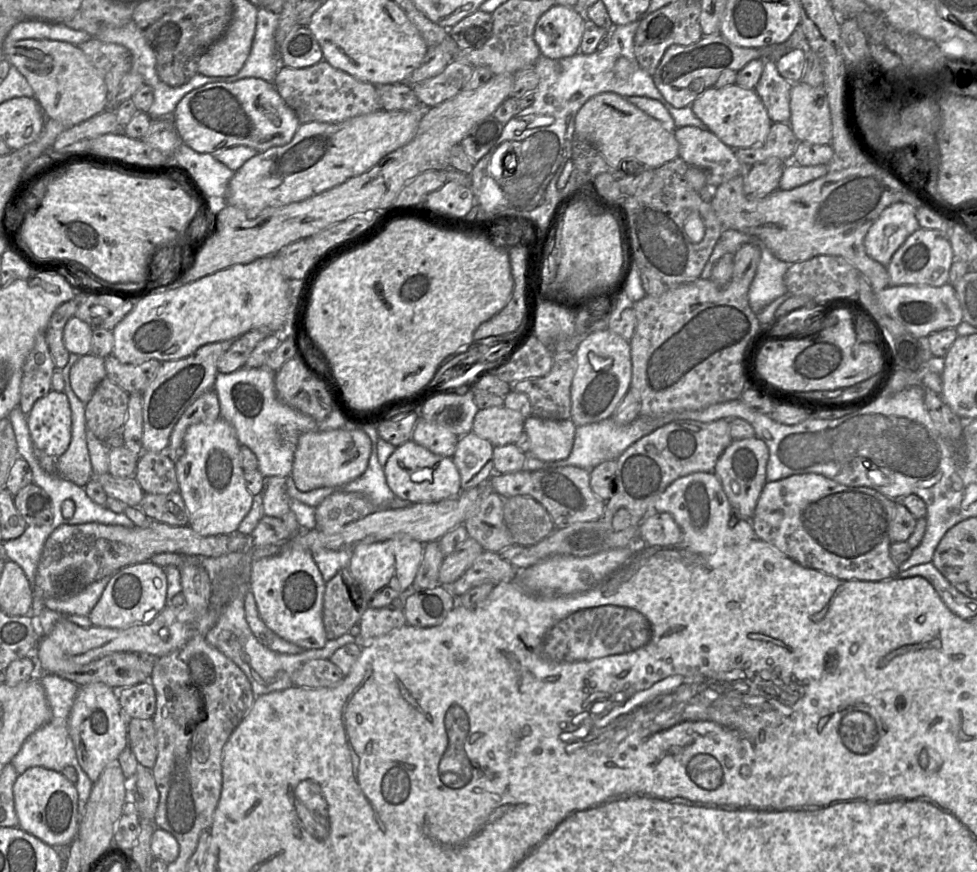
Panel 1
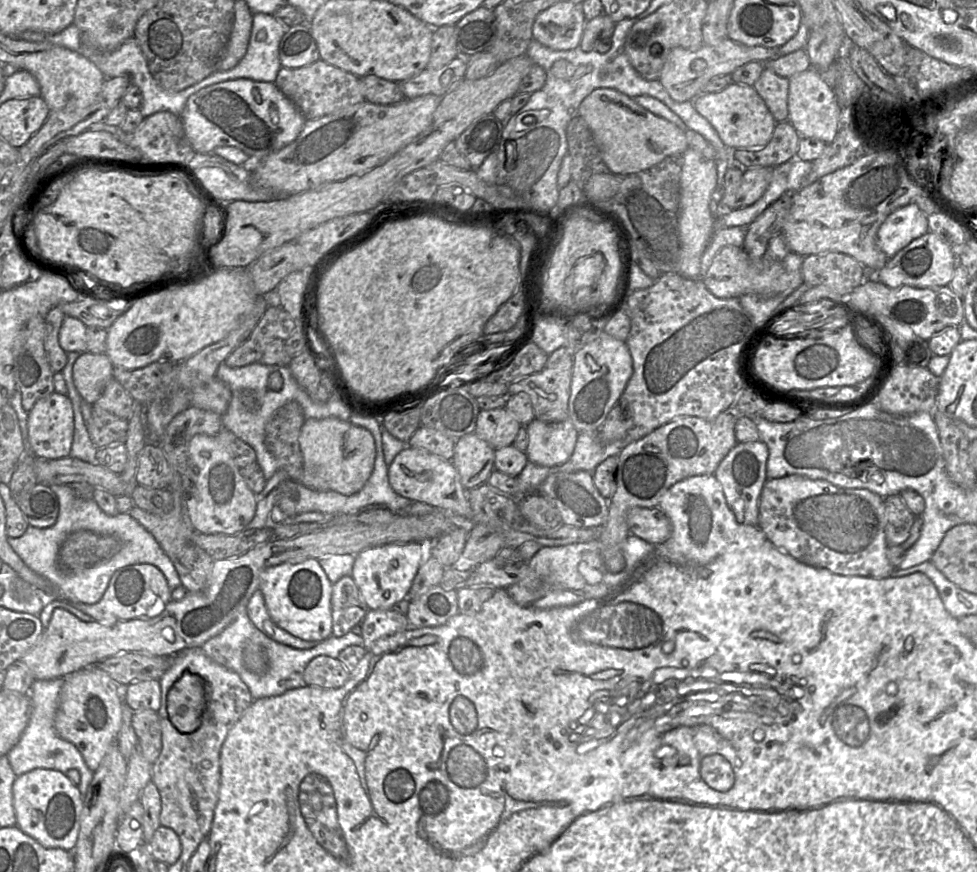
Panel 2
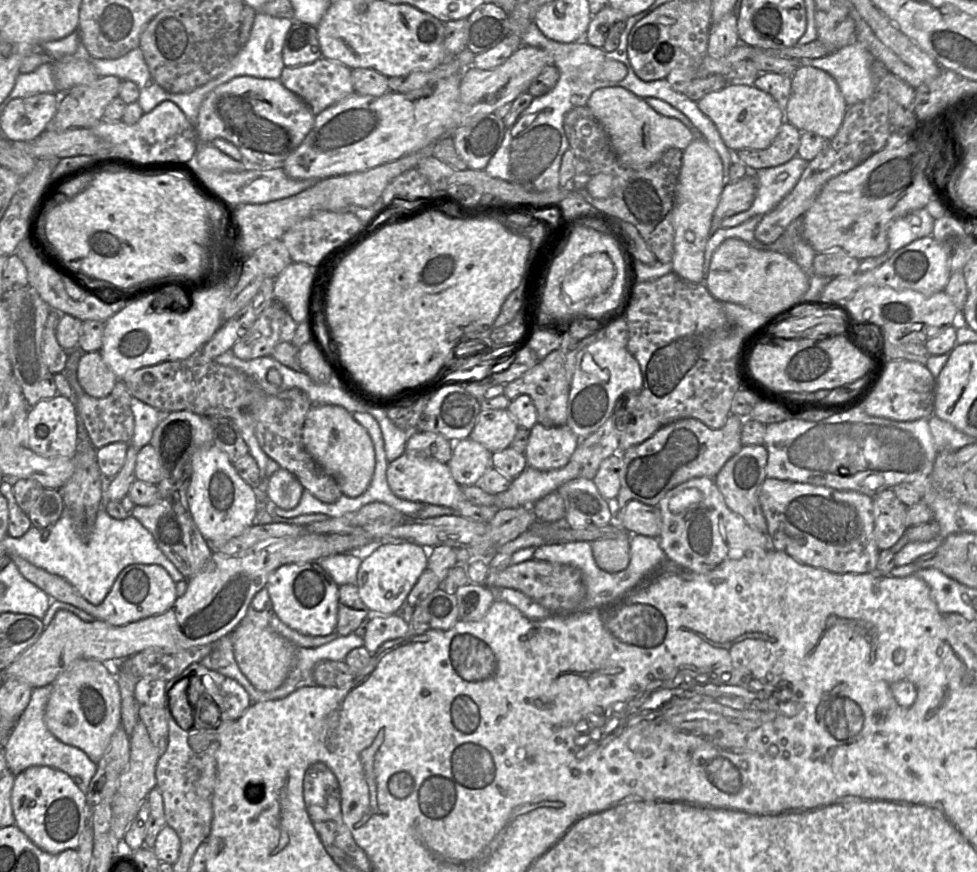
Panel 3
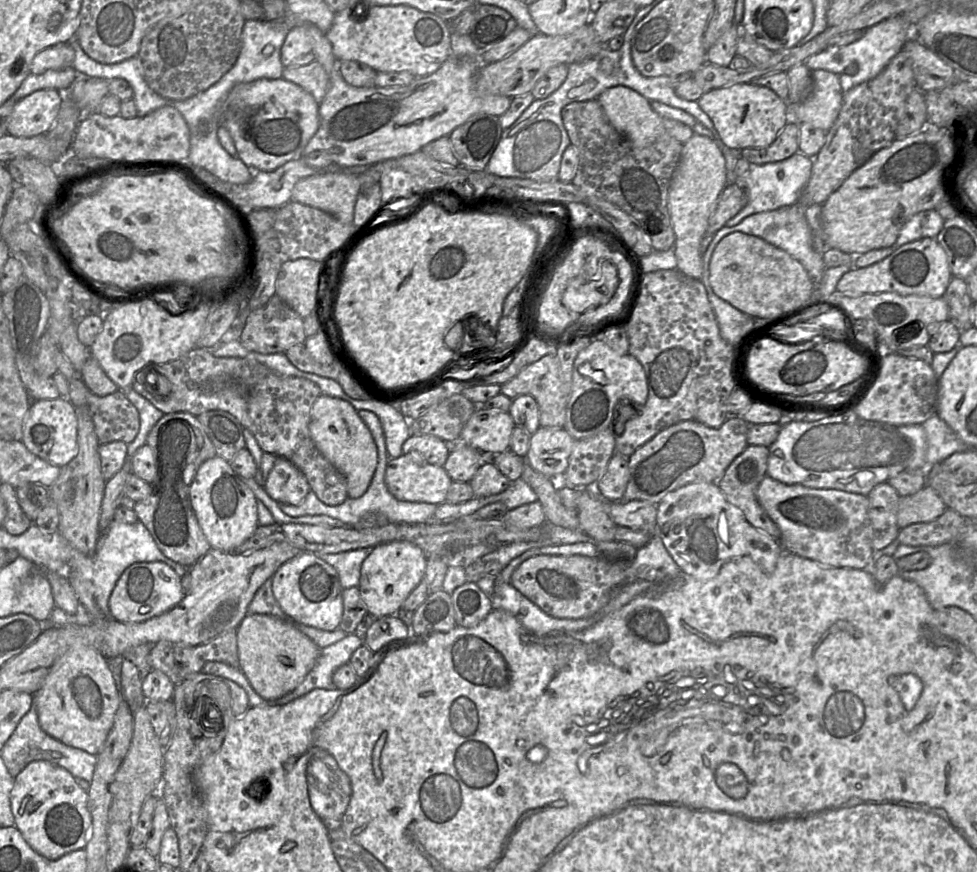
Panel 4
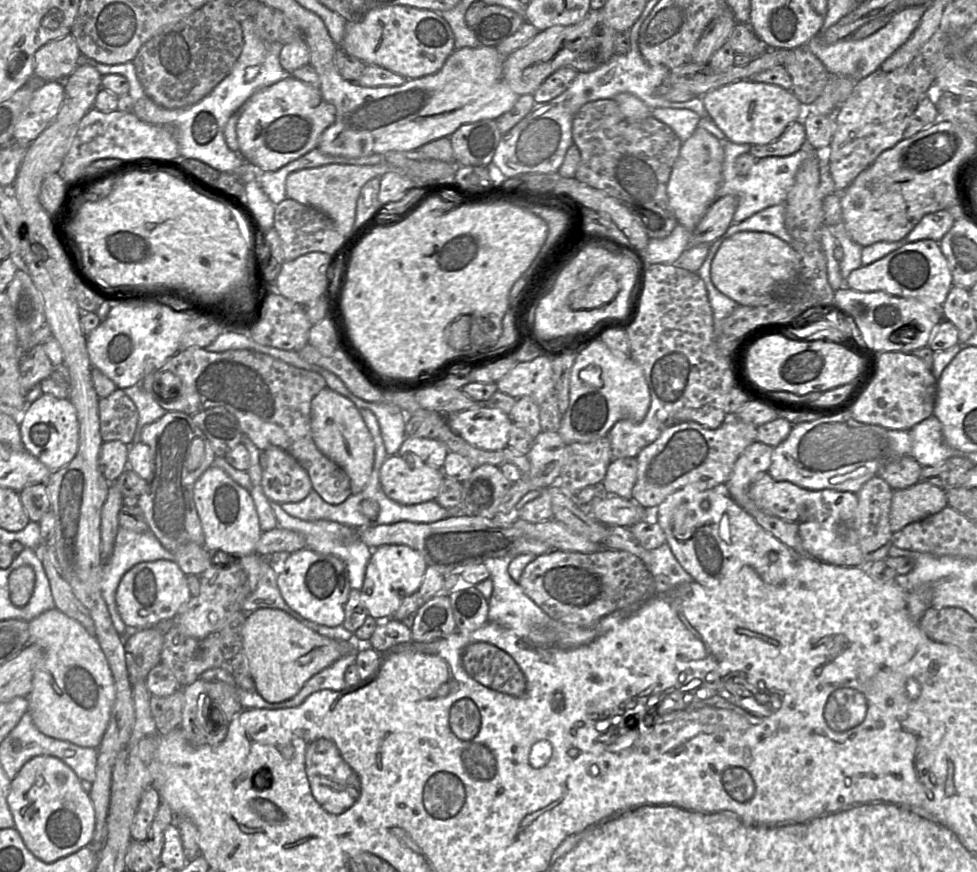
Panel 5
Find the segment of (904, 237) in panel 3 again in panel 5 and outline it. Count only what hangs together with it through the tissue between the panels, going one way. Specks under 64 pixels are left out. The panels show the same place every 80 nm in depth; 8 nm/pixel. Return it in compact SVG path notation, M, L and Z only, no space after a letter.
M940 210L925 215L905 237L907 243L924 239L939 242L955 223L955 218L947 211Z

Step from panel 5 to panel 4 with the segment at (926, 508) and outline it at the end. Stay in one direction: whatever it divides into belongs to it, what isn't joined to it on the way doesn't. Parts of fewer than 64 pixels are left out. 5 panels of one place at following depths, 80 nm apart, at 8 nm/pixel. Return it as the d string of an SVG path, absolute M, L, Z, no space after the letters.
M925 485L917 493L900 496L897 525L900 529L916 523L927 523L943 514L946 505L938 493Z

